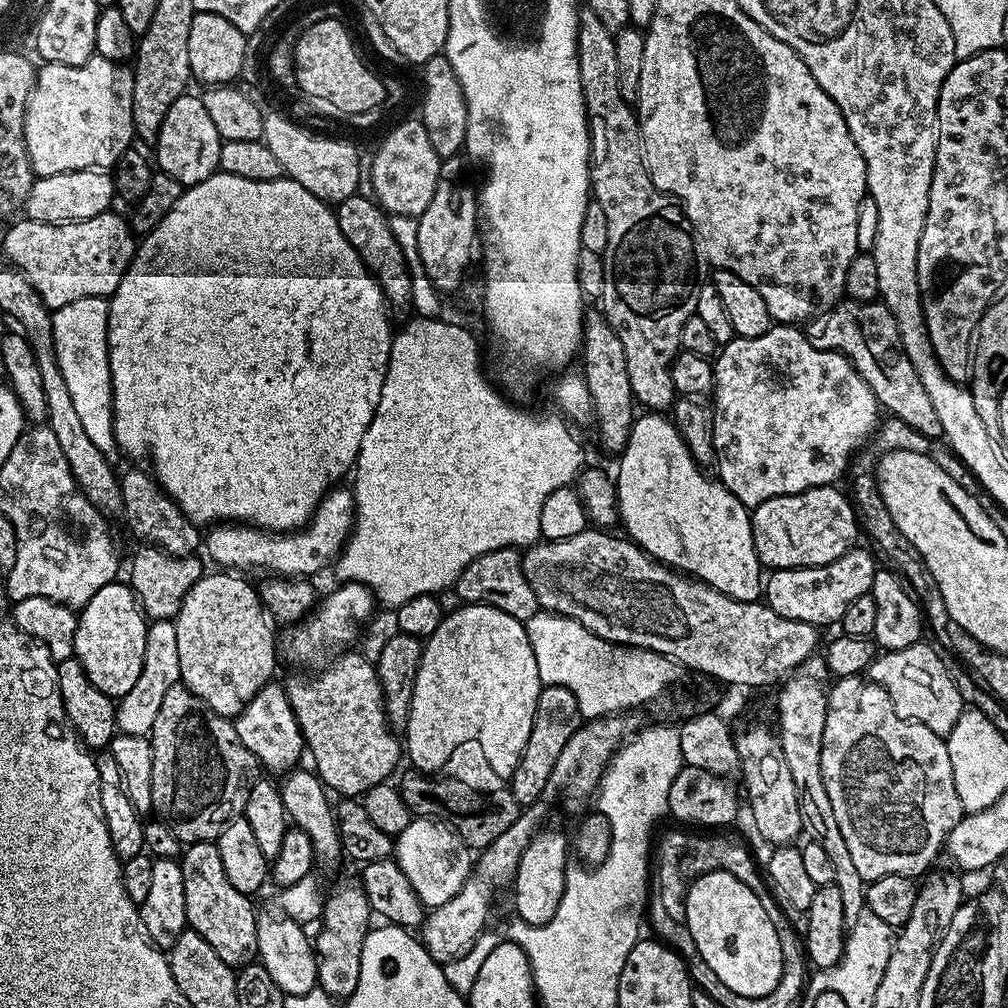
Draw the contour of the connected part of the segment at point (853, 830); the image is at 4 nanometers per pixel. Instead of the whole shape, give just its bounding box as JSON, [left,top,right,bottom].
[822,675,966,882]

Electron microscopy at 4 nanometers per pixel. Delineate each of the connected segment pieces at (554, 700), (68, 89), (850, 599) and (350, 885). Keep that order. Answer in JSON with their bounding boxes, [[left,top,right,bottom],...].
[[510,686,582,806],[24,55,135,176],[763,546,878,626],[314,880,374,1002]]

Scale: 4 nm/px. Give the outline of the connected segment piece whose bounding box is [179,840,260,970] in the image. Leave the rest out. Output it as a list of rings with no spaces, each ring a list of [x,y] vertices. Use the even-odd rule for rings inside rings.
[[[211,840],[189,844],[179,857],[182,878],[186,886],[186,918],[191,931],[202,934],[212,949],[234,970],[253,963],[259,957],[258,950],[258,911],[249,897],[244,896],[226,878],[222,870],[222,854]]]

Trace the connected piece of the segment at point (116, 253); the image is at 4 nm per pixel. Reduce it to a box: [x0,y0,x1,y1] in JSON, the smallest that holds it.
[3,210,138,310]

